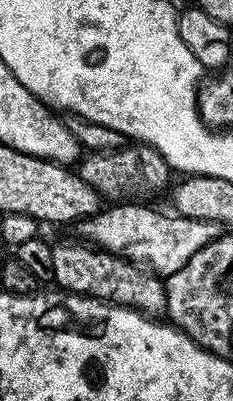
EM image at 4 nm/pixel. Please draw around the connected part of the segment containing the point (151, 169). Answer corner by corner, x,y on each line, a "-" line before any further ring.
138,141
128,142
126,147
116,151
84,154
78,160
77,170
81,181
92,187
99,194
100,200
110,201
115,205
124,201
151,201
154,195
161,194
163,190
166,192
173,179
171,166
167,164
165,157
161,157
161,153
157,153
157,149
153,149
148,143

